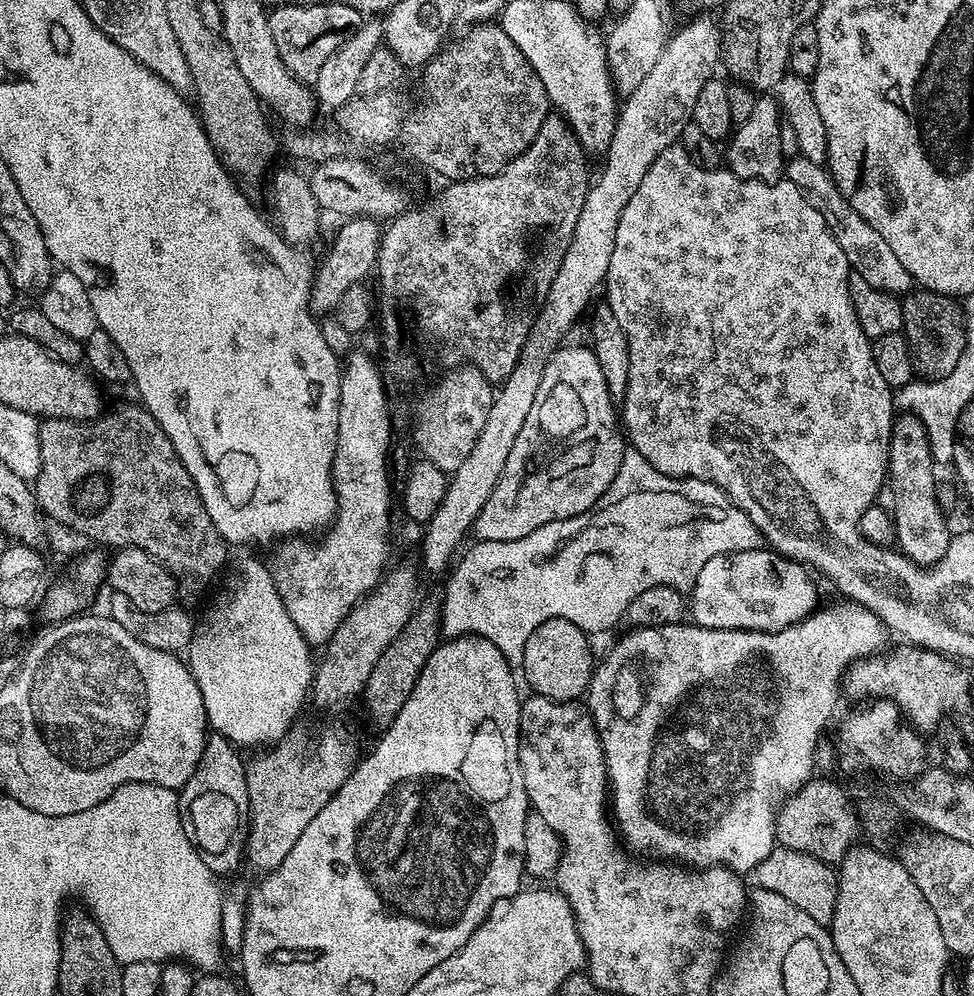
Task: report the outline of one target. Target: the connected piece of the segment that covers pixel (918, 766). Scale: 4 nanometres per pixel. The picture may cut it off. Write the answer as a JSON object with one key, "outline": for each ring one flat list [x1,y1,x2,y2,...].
{"outline":[[874,700,861,703,857,708,860,709,850,713,840,724,840,737,837,738,836,744,840,747,841,768,846,772,869,769,888,780,904,780,900,782,912,782,923,776,930,764,928,748,924,745,925,737,912,727,898,705,892,700]]}

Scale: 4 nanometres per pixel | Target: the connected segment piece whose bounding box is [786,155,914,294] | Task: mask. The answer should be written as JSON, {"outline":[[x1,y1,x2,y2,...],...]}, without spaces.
{"outline":[[796,155,789,159,786,164,786,178,808,199,810,206,822,214,830,234,842,246,842,254,846,254,846,262,852,272,862,274,865,282,870,282,870,286,878,286,882,290,893,294,907,294,913,291,914,281,910,270,902,266,902,262,894,255,894,250,890,250,890,245,882,239,882,234,846,202,844,195,838,190,838,186,832,181,832,174,824,164,810,162,810,158]]}

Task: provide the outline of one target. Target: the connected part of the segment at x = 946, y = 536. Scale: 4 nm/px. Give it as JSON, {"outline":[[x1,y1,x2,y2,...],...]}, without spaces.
{"outline":[[897,415,888,451,890,488,892,484,892,492,896,495,896,544,906,558,925,566,938,563,942,554,946,554,954,535,953,529,948,529,948,524,944,521,945,509,938,495,936,471,938,468,932,459,926,426,914,415]]}

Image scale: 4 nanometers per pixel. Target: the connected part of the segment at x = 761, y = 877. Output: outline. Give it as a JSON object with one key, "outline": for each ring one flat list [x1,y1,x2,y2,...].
{"outline":[[781,848,772,849,771,854,766,857,754,869,756,884,766,890,772,890,774,894,782,894,786,902,794,902,798,910,802,910,804,916,814,918,822,926,831,925,834,918,834,908,838,902,838,872,833,865,822,862,808,854,802,854,798,850]]}

